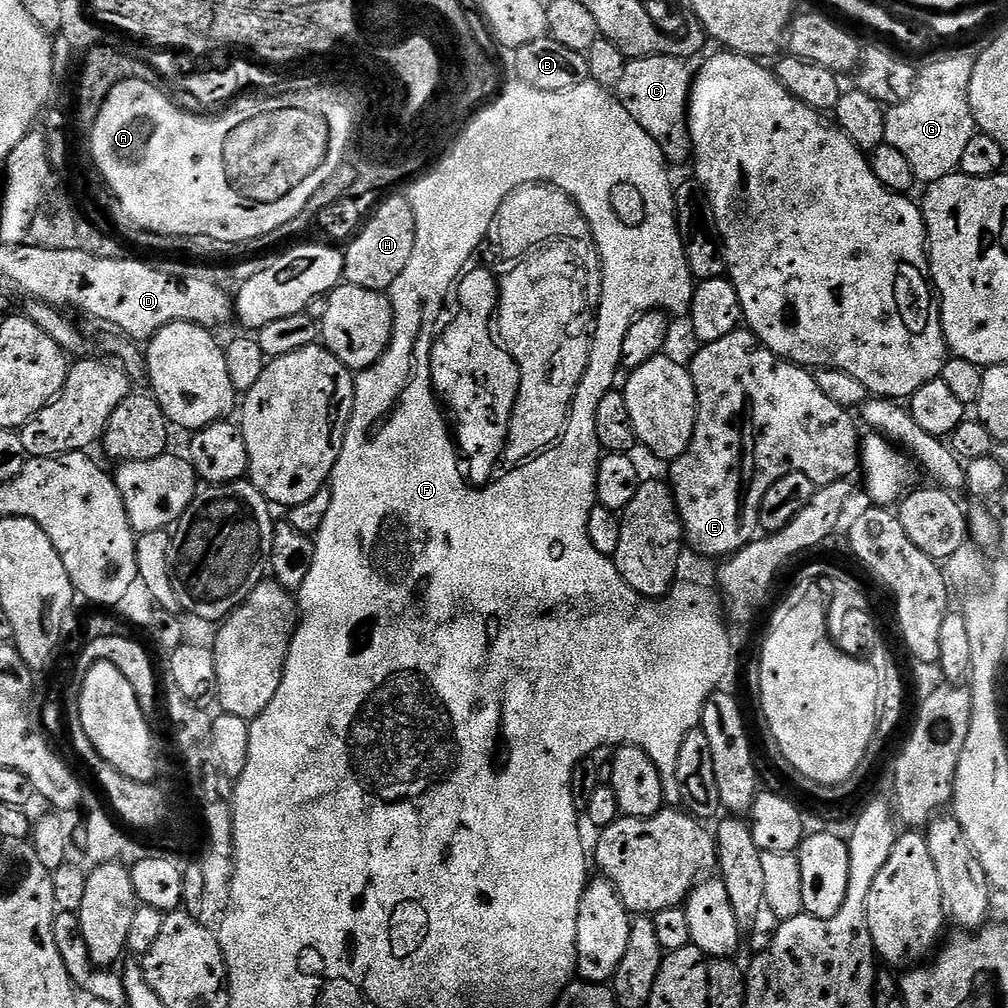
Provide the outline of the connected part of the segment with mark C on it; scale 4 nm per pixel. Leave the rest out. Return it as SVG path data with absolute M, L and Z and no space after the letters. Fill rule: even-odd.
M647 56L629 59L622 82L614 90L616 99L626 106L630 118L658 142L669 165L689 163L692 160L692 139L688 129L688 99L692 93L693 69L688 69L679 56Z

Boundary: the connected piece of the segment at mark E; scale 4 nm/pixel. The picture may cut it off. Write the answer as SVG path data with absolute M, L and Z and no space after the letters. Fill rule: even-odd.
M741 326L726 334L726 338L697 349L690 363L697 403L694 438L686 454L671 461L670 487L676 496L687 547L704 556L727 558L757 539L761 531L760 503L778 478L797 472L823 486L848 480L855 472L857 475L862 436L856 433L853 413L830 402L818 390L818 382L809 369L775 356L747 327Z

